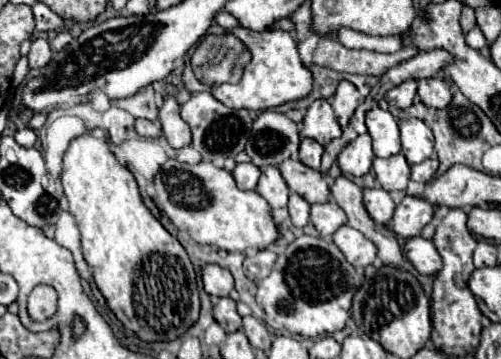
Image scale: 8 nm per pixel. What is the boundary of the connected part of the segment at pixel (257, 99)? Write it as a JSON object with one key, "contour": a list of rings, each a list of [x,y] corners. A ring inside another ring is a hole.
{"contour":[[[233,27],[229,31],[241,41],[245,41],[247,49],[251,51],[251,61],[249,65],[245,65],[245,73],[237,85],[223,84],[209,89],[209,93],[217,101],[221,101],[225,107],[231,107],[231,109],[265,111],[265,109],[283,105],[287,101],[297,101],[311,93],[313,77],[309,69],[301,63],[299,53],[297,53],[297,43],[287,31],[267,29],[267,31],[257,33],[257,31],[243,29],[243,27]]]}

